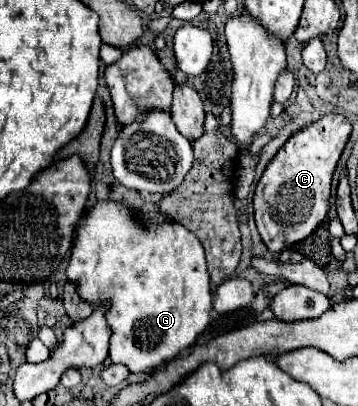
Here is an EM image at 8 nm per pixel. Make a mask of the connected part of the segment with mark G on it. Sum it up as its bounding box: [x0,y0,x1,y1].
[67,201,211,373]

